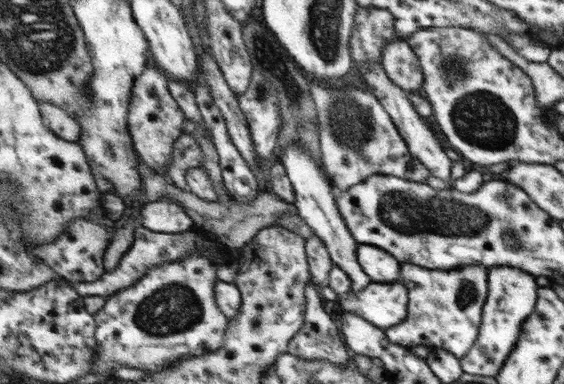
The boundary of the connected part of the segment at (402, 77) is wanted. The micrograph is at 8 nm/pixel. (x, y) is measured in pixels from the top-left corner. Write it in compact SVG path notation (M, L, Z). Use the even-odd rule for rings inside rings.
M395 38L384 48L382 67L387 76L401 89L423 92L425 76L416 51L407 40Z

